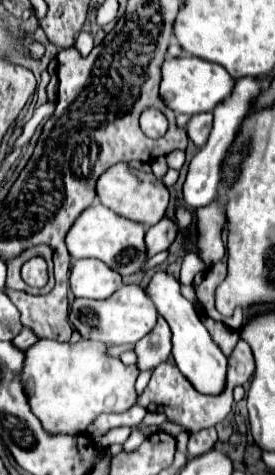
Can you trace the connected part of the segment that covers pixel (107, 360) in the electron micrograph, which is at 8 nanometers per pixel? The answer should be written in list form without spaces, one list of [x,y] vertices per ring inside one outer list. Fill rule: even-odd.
[[[39,340],[27,354],[27,368],[23,370],[23,386],[27,388],[27,398],[31,400],[31,410],[43,422],[47,432],[85,432],[87,426],[101,414],[123,414],[135,400],[135,380],[139,370],[135,366],[125,366],[119,358],[109,354],[109,346],[95,340],[79,340],[75,344],[57,340]]]

